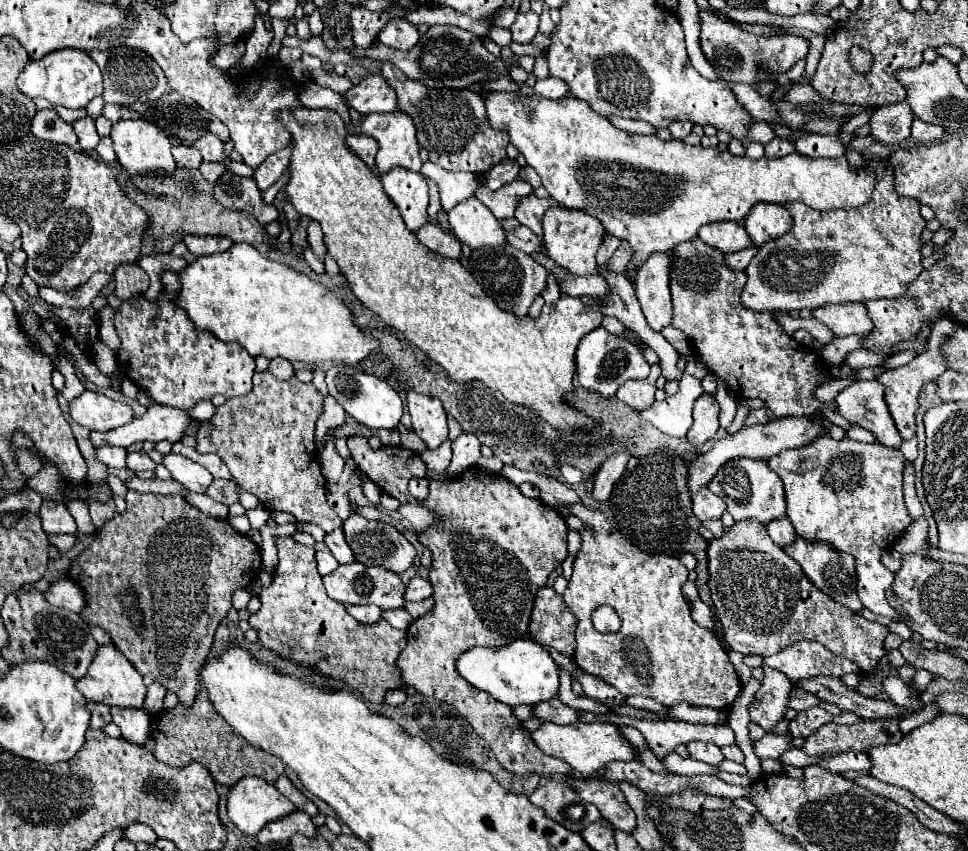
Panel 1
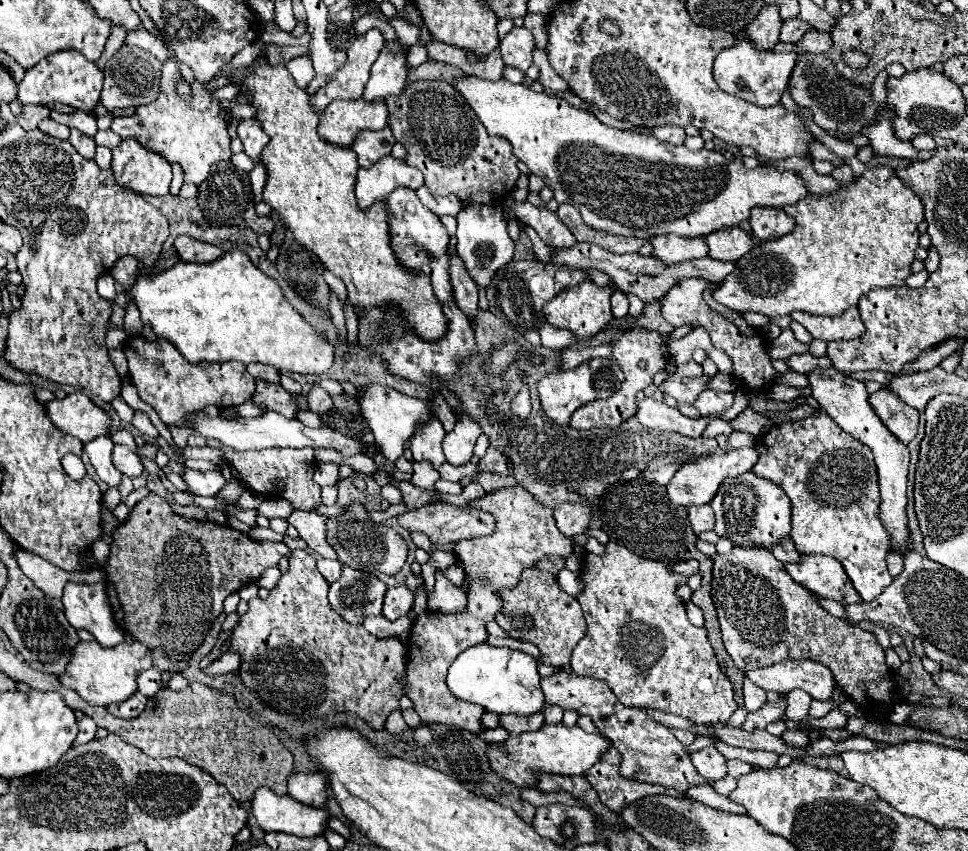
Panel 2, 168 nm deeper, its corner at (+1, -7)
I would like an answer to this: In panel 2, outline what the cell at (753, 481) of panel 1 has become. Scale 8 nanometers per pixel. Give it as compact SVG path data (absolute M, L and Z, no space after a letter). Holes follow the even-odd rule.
M755 472L727 478L711 500L711 508L715 510L715 532L719 536L727 536L739 546L757 544L769 548L791 532L791 502L787 494L773 482L759 478Z

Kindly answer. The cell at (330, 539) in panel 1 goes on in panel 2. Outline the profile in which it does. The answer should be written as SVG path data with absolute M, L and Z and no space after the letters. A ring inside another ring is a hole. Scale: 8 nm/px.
M295 510L287 522L297 528L299 538L307 542L311 550L315 550L319 556L337 560L335 550L327 544L327 530L325 530L325 518L317 512L307 512L307 510Z

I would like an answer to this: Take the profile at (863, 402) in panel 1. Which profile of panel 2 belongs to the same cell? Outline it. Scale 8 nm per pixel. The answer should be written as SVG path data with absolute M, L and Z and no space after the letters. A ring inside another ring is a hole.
M823 368L823 370L811 370L809 372L809 384L811 384L811 396L819 402L819 406L841 426L847 434L863 442L875 456L877 464L877 476L879 476L879 488L881 488L881 522L887 526L891 534L891 546L895 552L899 552L907 540L907 498L905 498L905 484L907 484L907 468L909 468L909 448L901 444L885 426L879 422L879 416L875 410L871 410L869 394L865 390L863 382L851 380L841 372L835 372L835 368Z

